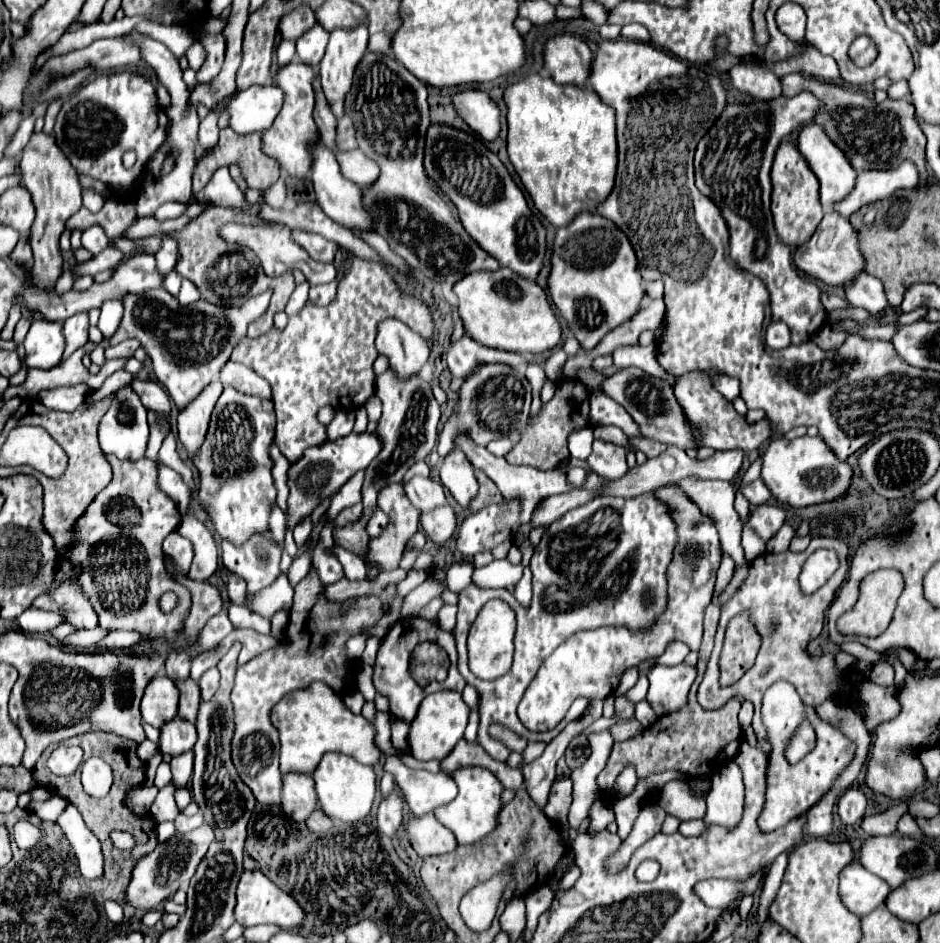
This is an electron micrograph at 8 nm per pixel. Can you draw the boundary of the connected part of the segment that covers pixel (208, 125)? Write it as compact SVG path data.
M215 107L201 121L201 125L199 125L199 145L201 145L201 149L209 149L209 147L215 145L215 141L219 137L219 127L217 127L219 115L221 115L221 107Z

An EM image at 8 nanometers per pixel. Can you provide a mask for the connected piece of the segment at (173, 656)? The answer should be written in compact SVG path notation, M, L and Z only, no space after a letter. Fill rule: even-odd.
M171 651L167 661L165 661L165 673L167 677L175 681L189 679L189 669L191 669L191 657L183 651Z

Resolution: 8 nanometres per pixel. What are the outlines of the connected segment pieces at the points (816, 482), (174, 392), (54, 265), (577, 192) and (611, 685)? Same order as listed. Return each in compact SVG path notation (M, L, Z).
M773 437L761 467L761 479L771 489L773 497L791 507L809 507L817 503L827 503L845 495L851 483L851 467L831 455L831 449L819 437L797 437L793 441L785 437Z
M151 289L145 293L127 293L123 297L123 319L109 339L109 345L117 345L123 339L139 339L147 349L153 369L161 385L169 391L177 409L183 409L207 383L219 379L223 363L231 357L233 347L245 335L251 323L251 311L235 307L217 307L203 299L191 305L179 305L179 301L165 289Z
M33 133L29 143L23 149L21 157L21 171L23 171L23 185L29 189L37 217L31 227L33 241L31 249L35 255L33 263L33 281L39 289L53 289L57 279L63 275L63 259L59 253L59 237L65 229L65 221L81 209L81 185L75 167L63 155L59 145L55 143L53 133Z
M531 75L515 85L511 85L507 91L505 91L505 103L509 107L509 113L507 113L507 123L509 123L509 135L507 135L507 151L509 151L509 159L511 163L515 165L515 171L519 173L521 177L521 183L525 185L525 189L529 191L535 207L539 209L541 215L545 215L545 219L555 225L555 227L565 227L571 223L571 219L575 219L575 215L583 213L583 211L589 211L589 213L597 213L597 205L601 205L609 193L613 191L613 185L615 185L615 173L617 173L617 129L615 129L615 111L611 107L607 107L599 95L589 89L589 87L563 87L563 85L557 85L553 79L543 79L539 75Z
M677 485L663 487L655 491L655 497L665 499L675 507L675 521L679 523L679 543L675 547L675 555L671 567L667 569L669 579L669 603L667 611L655 621L651 631L641 631L639 635L631 635L625 627L599 627L591 631L575 633L563 647L559 647L537 671L537 677L531 681L525 697L519 703L521 723L531 731L547 731L553 729L569 705L577 697L587 699L603 699L611 695L625 669L639 665L645 659L659 657L671 641L683 641L691 651L699 651L701 635L703 635L703 613L711 603L715 573L721 563L719 535L711 523L701 523L695 527L695 519L703 519L699 507L689 501Z

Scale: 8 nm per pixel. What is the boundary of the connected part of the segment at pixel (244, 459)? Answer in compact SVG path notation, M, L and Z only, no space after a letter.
M225 387L211 415L203 447L191 457L201 479L199 507L213 521L215 533L235 547L241 547L253 535L265 535L269 531L269 515L277 497L271 475L273 459L269 455L273 439L273 401Z

